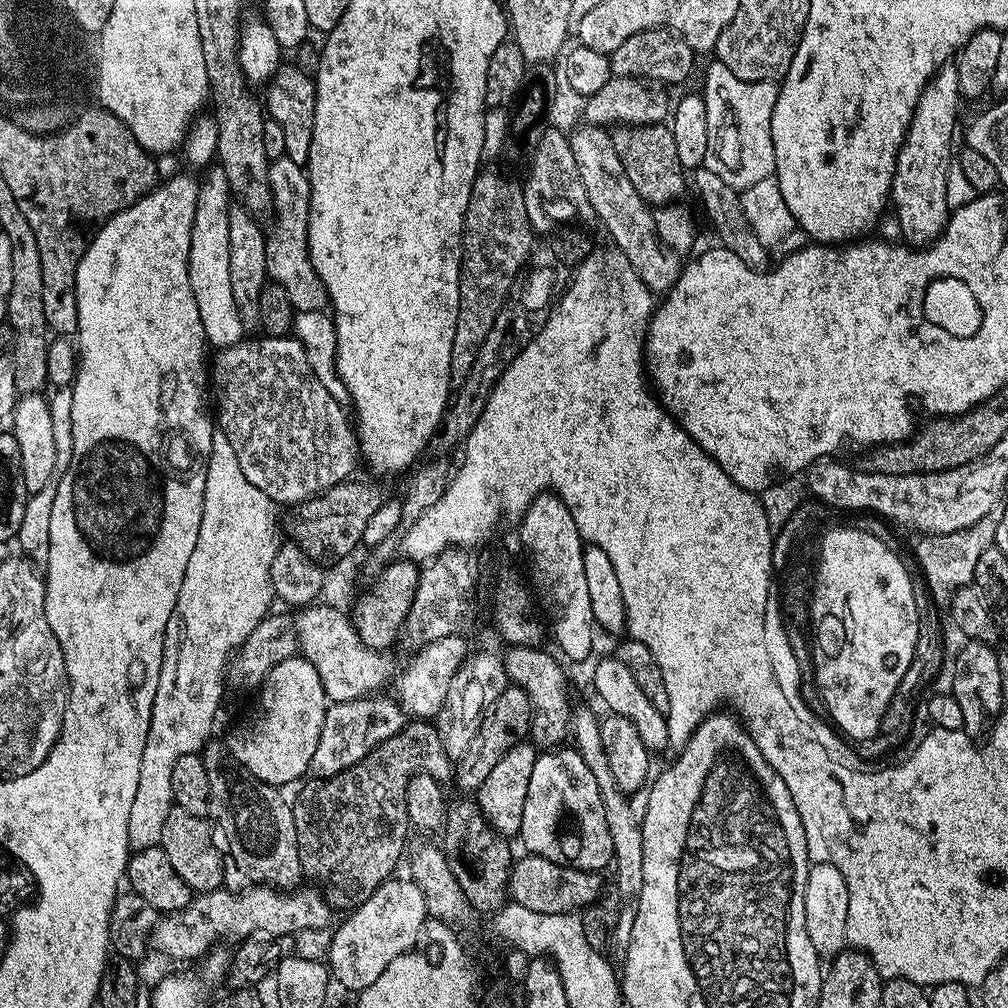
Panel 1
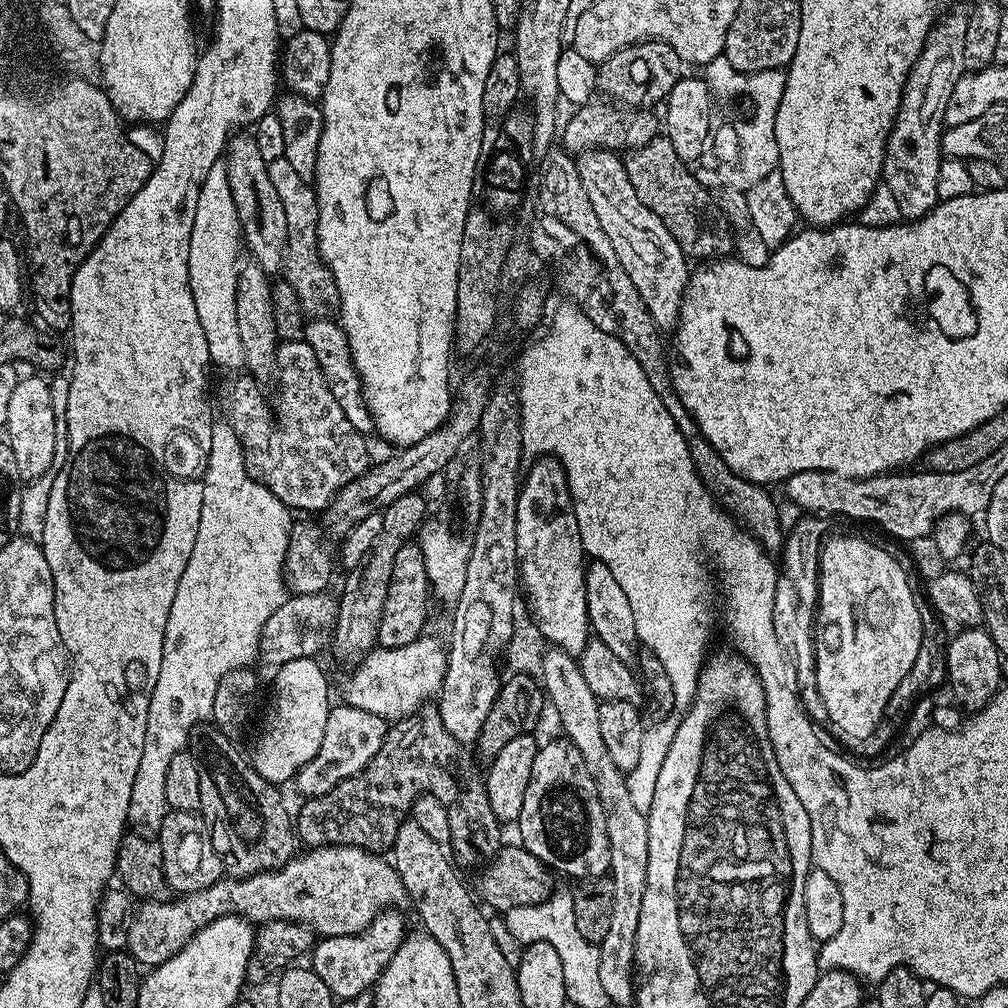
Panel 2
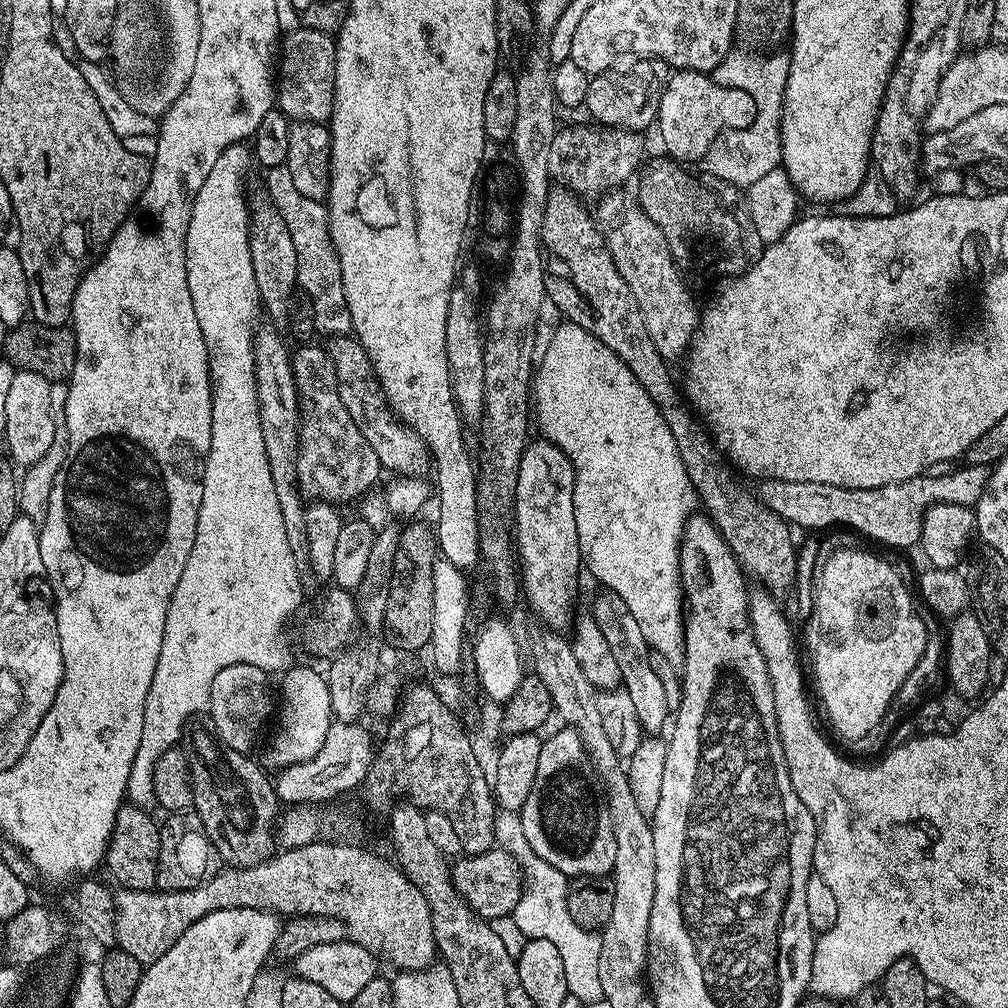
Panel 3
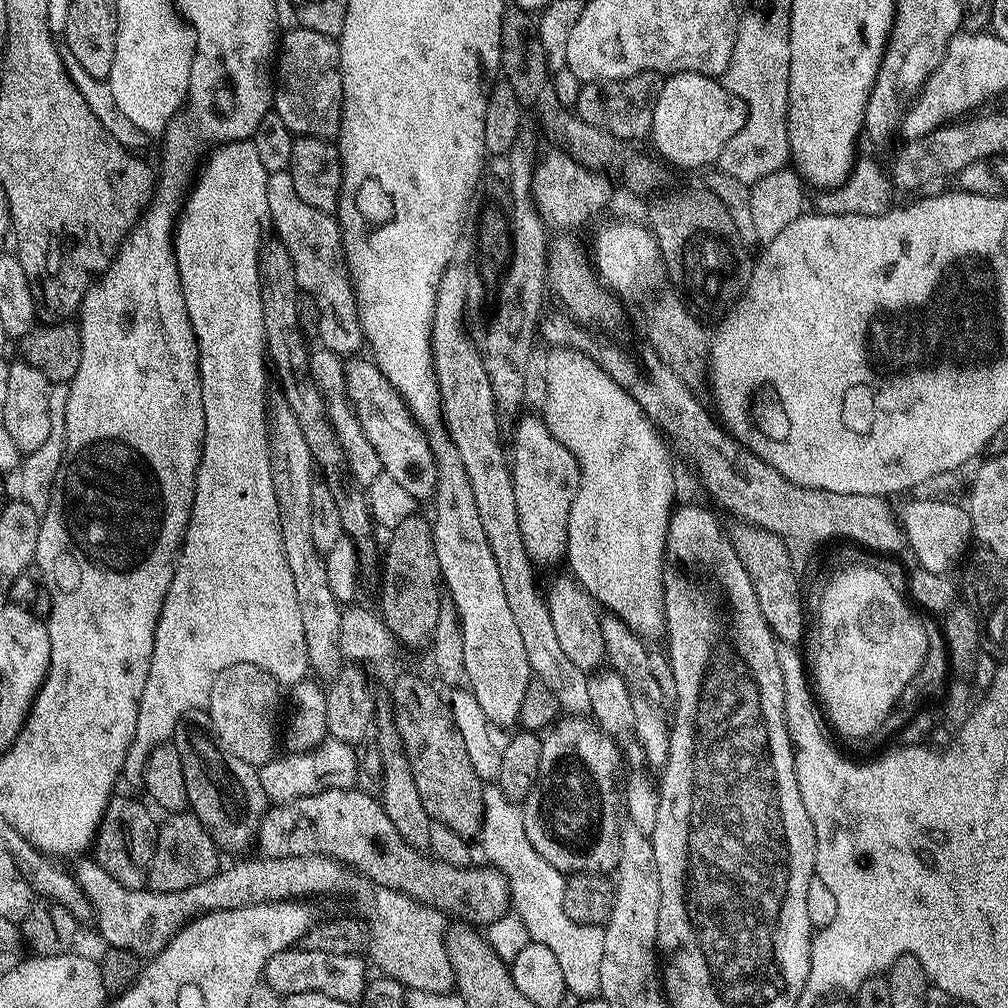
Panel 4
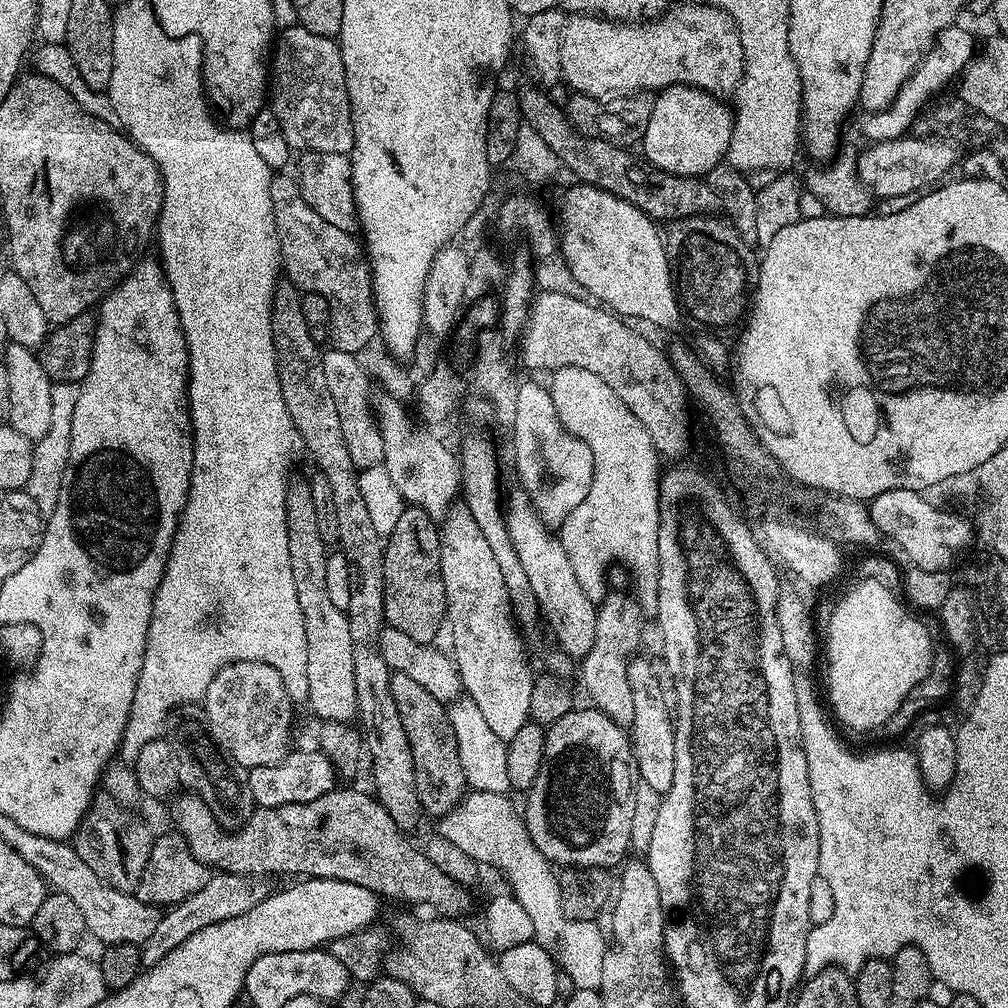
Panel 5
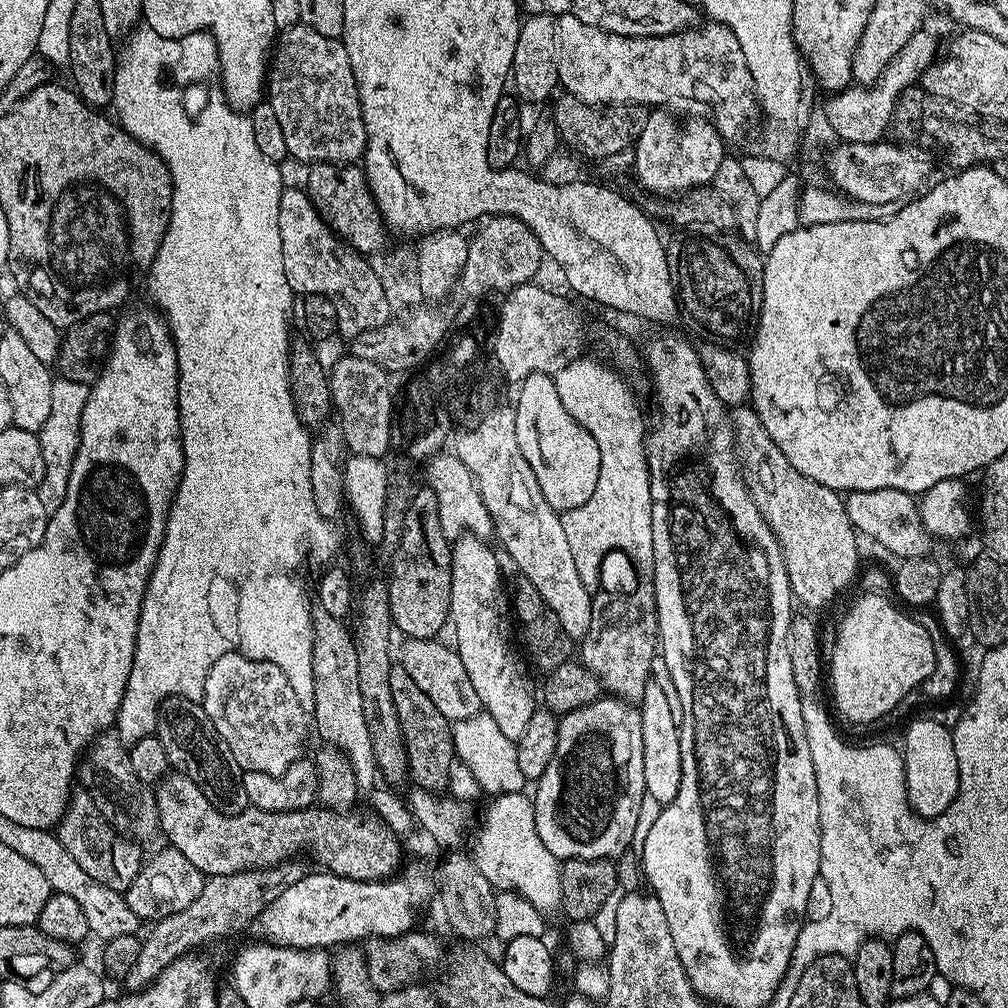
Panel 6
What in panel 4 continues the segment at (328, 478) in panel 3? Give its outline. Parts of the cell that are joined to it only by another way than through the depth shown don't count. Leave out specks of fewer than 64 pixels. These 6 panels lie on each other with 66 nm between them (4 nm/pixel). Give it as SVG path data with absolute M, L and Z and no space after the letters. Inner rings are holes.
M323 346L317 347L309 355L306 361L306 372L313 384L319 388L328 406L328 421L332 423L332 429L336 432L338 442L344 451L343 459L352 467L352 476L360 483L360 486L373 484L382 474L378 450L370 446L370 442L364 437L362 426L356 417L356 411L348 400L348 393L344 390L344 366L345 361L337 352L332 352Z

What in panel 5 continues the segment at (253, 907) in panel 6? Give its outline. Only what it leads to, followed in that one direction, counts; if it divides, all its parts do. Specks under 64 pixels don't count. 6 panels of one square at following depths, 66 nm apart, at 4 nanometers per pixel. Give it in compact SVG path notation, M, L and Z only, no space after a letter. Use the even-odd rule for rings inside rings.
M231 874L209 875L206 886L198 890L190 898L186 898L181 904L173 904L161 915L158 926L154 928L154 934L142 946L142 960L145 965L156 964L170 950L174 950L190 934L202 930L202 926L210 926L214 922L222 922L226 918L238 918L238 914L246 914L254 906L258 906L270 895L269 881L264 878L253 878L251 876L234 876Z

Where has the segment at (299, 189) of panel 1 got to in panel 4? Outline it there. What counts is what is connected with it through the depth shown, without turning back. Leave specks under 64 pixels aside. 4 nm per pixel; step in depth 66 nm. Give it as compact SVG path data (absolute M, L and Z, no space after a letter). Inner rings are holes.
M273 172L268 177L268 215L276 222L280 230L279 239L288 249L294 262L294 274L300 283L301 293L311 297L317 314L316 332L320 336L319 343L344 358L356 352L365 343L364 334L360 331L360 315L356 305L356 291L352 288L352 276L348 272L348 261L344 259L344 241L337 221L329 213L310 206L310 202L302 202L298 198L298 190L294 190L294 178L291 172Z

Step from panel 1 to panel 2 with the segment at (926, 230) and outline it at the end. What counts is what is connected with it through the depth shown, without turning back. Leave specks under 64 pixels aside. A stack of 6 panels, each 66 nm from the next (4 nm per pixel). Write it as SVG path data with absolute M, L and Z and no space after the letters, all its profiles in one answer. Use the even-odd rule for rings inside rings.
M963 11L956 12L942 24L929 35L916 65L912 67L912 73L904 83L900 109L892 123L884 151L883 187L888 187L893 202L904 215L901 217L908 222L922 219L941 199L940 140L946 127L944 115L954 94L954 86L966 72L964 39L968 25L967 15Z

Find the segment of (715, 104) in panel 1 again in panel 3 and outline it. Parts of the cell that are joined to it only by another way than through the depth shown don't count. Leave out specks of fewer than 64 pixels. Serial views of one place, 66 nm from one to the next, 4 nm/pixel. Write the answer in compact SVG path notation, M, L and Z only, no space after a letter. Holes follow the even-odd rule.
M733 50L711 72L711 78L718 86L737 88L750 94L756 103L756 117L750 126L725 131L722 142L712 145L702 161L707 175L717 176L737 188L746 190L758 178L770 174L770 170L781 167L782 146L780 145L780 119L784 105L784 91L790 74L791 59L780 54L751 54L746 50Z

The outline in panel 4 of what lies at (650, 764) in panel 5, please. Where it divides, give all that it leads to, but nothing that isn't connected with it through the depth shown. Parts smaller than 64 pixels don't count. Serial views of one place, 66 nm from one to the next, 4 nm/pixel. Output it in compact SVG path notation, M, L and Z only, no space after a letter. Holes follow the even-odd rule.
M601 615L602 638L604 639L604 655L607 663L626 682L626 694L630 694L630 702L634 709L634 726L636 727L635 743L640 743L644 756L657 770L663 769L668 761L670 750L670 708L664 702L662 686L658 686L658 678L654 678L654 670L650 670L649 645L643 644L641 633L634 630L619 615Z

